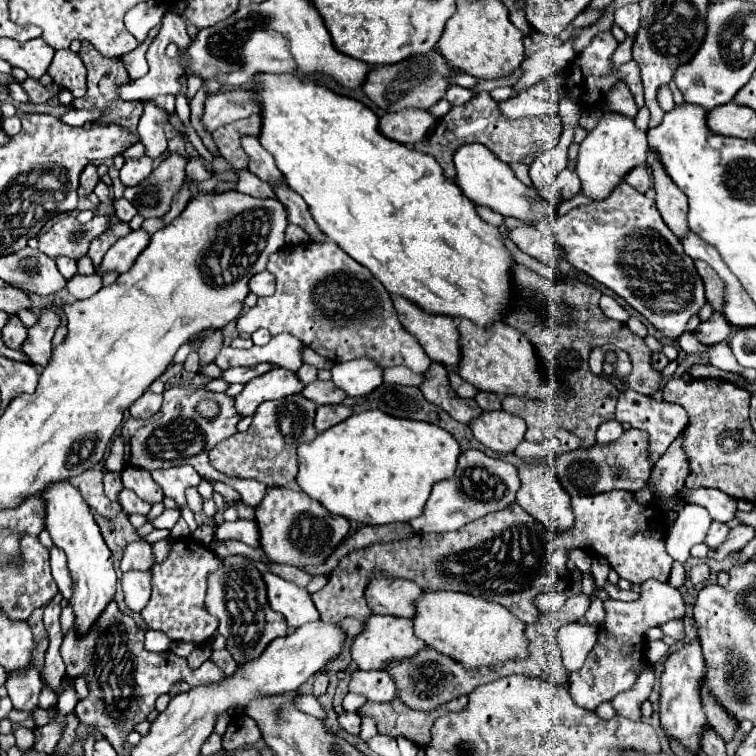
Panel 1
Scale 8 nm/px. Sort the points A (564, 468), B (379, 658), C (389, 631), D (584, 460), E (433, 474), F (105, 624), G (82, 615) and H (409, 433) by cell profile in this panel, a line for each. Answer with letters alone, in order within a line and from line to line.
A D
B C
E H
F
G

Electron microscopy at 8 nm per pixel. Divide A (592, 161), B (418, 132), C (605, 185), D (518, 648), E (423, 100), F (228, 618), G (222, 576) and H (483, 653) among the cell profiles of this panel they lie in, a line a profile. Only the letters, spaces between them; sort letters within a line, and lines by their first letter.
A C
B
D H
E
F G

